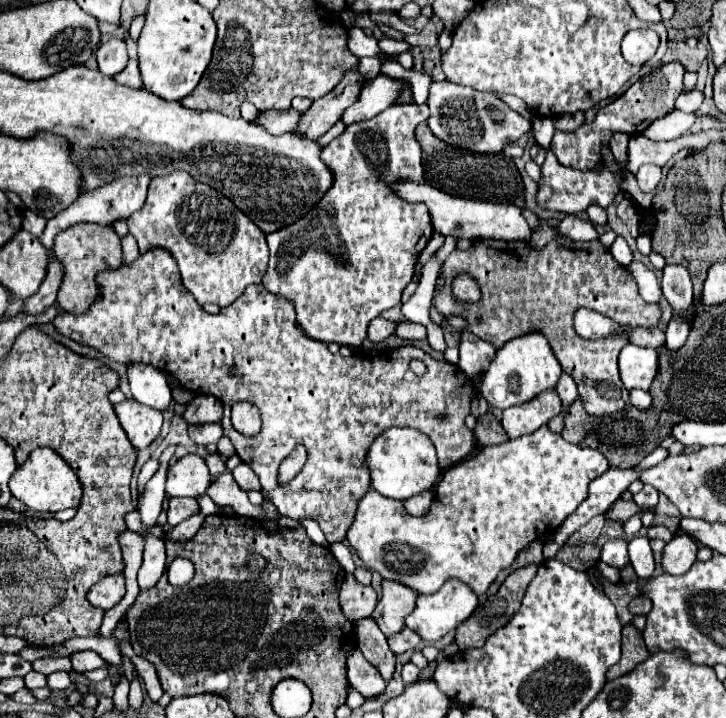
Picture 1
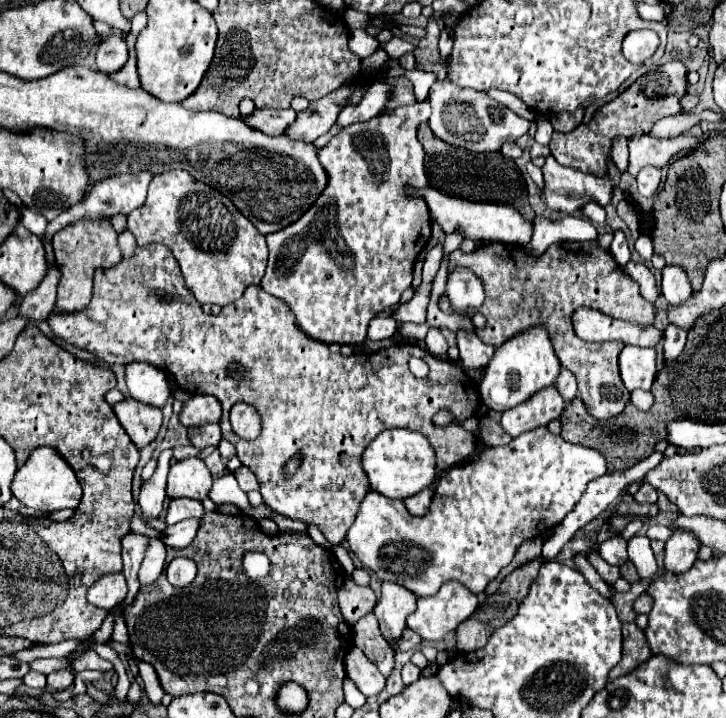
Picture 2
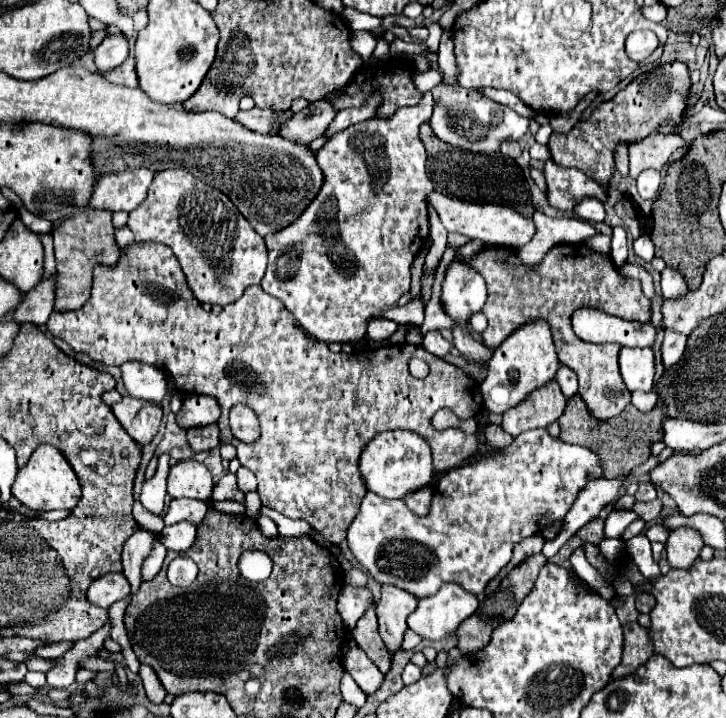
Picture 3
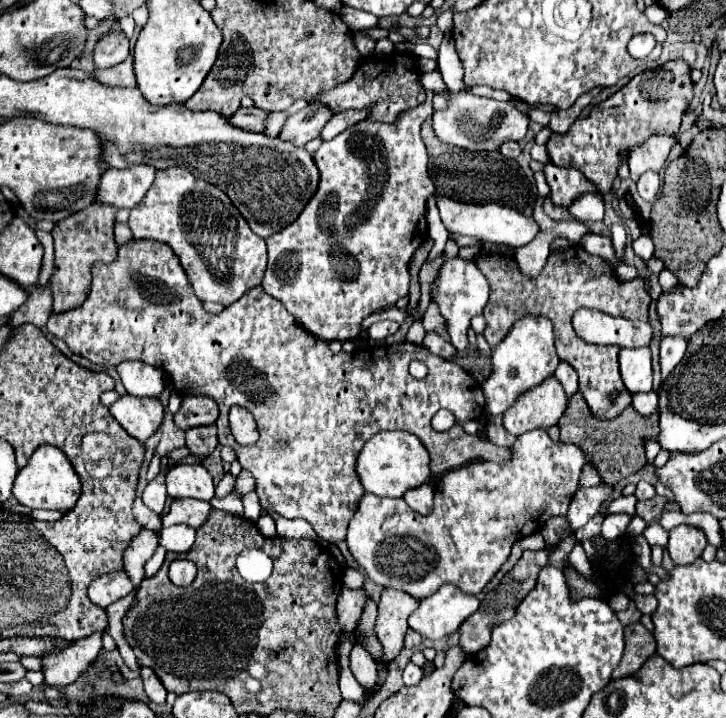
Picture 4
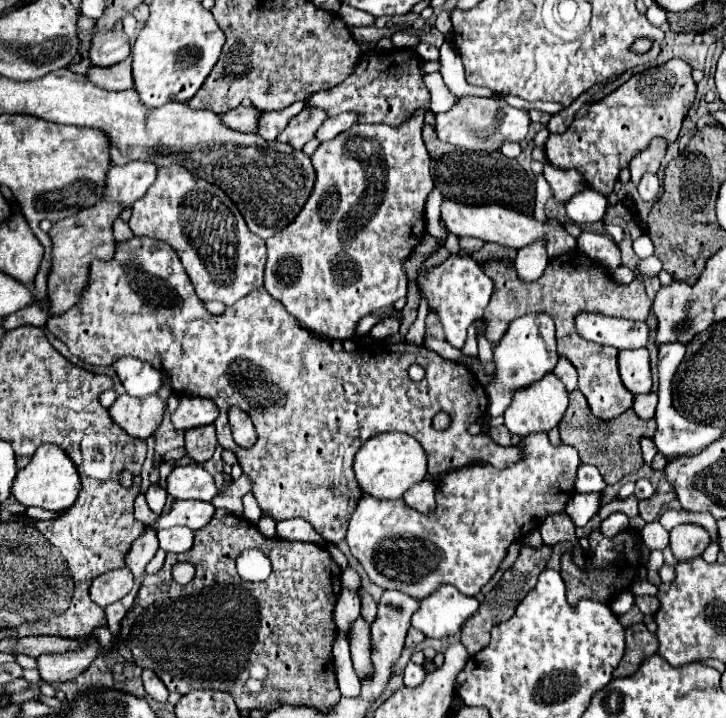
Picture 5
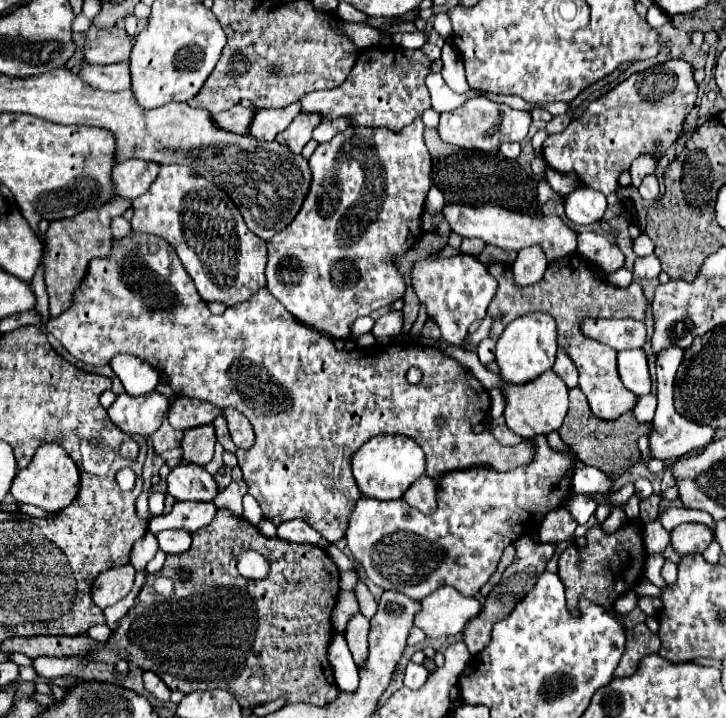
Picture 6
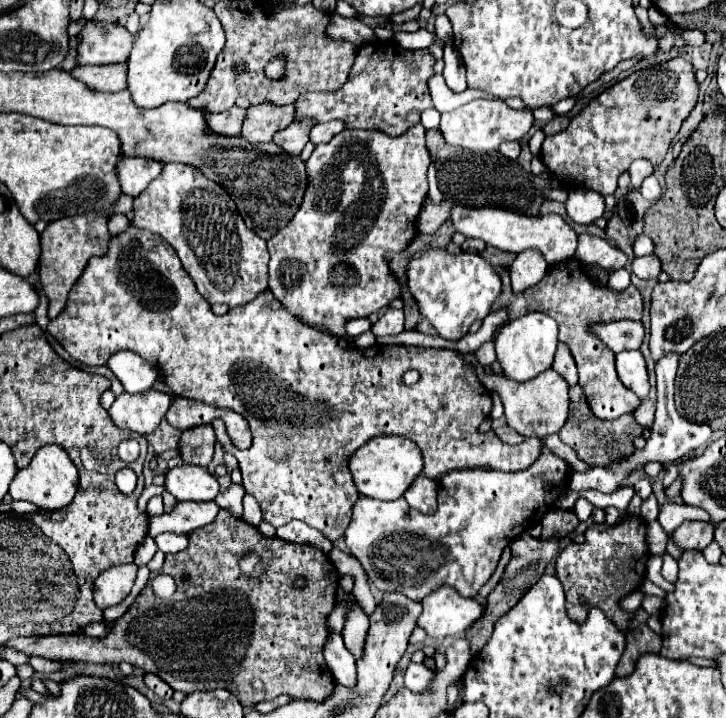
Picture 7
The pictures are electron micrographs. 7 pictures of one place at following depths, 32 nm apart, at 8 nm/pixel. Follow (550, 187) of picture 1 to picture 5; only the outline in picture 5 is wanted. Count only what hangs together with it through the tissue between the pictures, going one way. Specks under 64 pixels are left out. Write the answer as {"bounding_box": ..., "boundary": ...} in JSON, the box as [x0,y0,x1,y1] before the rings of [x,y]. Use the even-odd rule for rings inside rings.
{"bounding_box":[544,164,588,202],"boundary":[[[550,164],[544,166],[544,178],[552,186],[554,198],[560,200],[560,202],[566,202],[572,194],[576,194],[578,190],[588,186],[578,172],[574,172],[574,170],[568,170],[568,172],[564,170],[562,172],[562,170],[558,170],[558,168],[550,166]]]}

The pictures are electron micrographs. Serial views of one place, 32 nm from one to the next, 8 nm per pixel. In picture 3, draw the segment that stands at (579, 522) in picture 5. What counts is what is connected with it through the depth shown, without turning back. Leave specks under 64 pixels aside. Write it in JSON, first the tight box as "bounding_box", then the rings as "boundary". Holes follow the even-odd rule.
{"bounding_box":[542,478,624,558],"boundary":[[[598,478],[592,484],[588,484],[584,488],[584,492],[580,492],[580,496],[576,498],[576,504],[572,504],[570,512],[564,518],[564,528],[562,528],[560,536],[556,540],[544,544],[542,552],[546,554],[546,558],[552,558],[570,536],[574,536],[584,524],[588,524],[592,518],[596,518],[604,506],[612,504],[618,498],[622,480],[624,478],[620,478],[620,480]]]}

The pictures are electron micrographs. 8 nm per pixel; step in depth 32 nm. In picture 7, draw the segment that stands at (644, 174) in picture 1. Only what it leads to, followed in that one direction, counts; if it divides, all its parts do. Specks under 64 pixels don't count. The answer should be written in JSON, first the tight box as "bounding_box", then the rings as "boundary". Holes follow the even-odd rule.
{"bounding_box":[640,176,662,202],"boundary":[[[648,176],[648,178],[642,182],[640,192],[642,192],[642,196],[644,196],[646,200],[656,202],[656,200],[662,196],[662,186],[660,186],[660,182],[658,182],[654,176]]]}

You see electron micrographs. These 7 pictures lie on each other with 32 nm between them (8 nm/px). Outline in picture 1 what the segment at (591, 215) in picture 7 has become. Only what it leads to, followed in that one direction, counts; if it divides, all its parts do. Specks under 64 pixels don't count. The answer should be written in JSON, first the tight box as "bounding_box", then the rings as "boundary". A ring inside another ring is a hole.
{"bounding_box":[586,204,606,224],"boundary":[[[590,204],[590,206],[586,208],[586,214],[588,214],[588,218],[590,218],[594,224],[606,224],[606,210],[604,210],[604,208],[600,208],[600,206],[596,206],[596,204]]]}

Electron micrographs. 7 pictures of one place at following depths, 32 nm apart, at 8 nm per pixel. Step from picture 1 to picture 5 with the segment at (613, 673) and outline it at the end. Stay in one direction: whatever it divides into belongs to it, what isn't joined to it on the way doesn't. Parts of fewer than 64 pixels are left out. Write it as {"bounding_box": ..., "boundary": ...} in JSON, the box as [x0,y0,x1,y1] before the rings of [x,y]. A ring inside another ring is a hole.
{"bounding_box":[614,624,658,678],"boundary":[[[634,624],[626,628],[626,652],[614,672],[614,678],[632,676],[644,658],[658,652],[656,634],[652,634],[644,624]]]}

